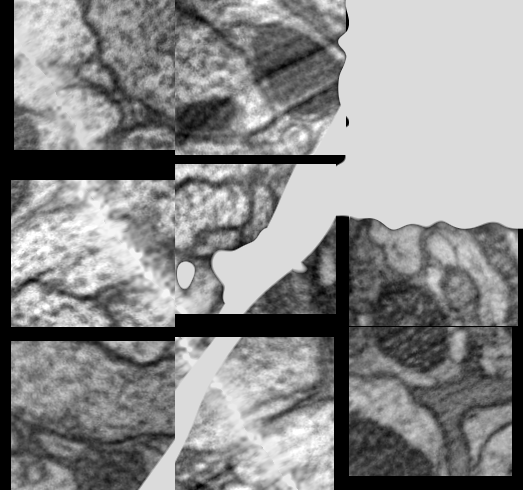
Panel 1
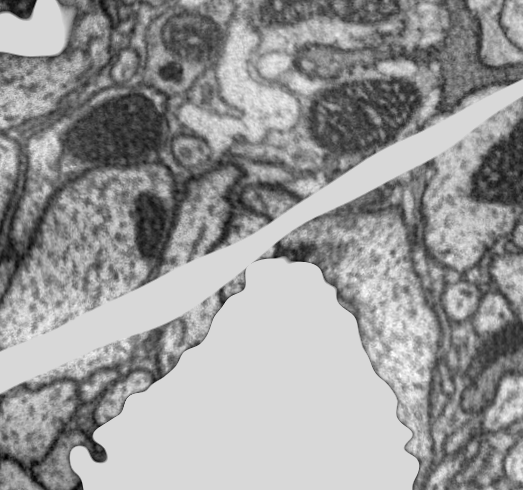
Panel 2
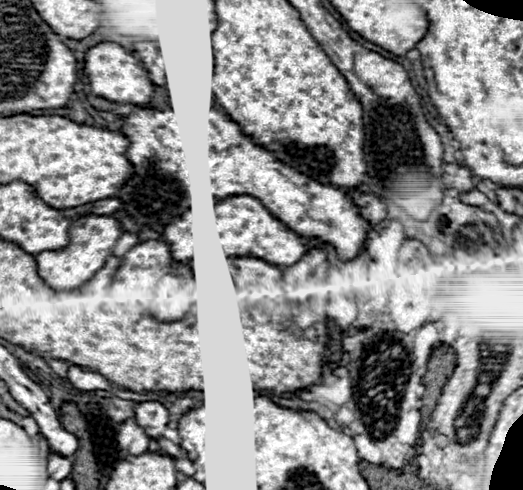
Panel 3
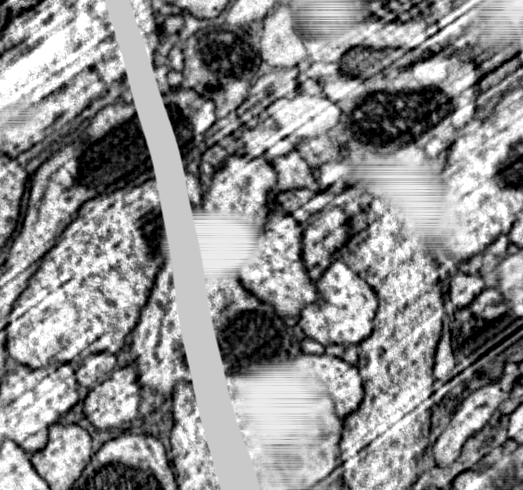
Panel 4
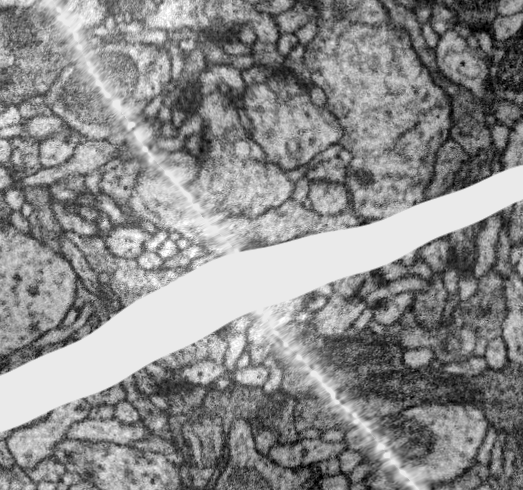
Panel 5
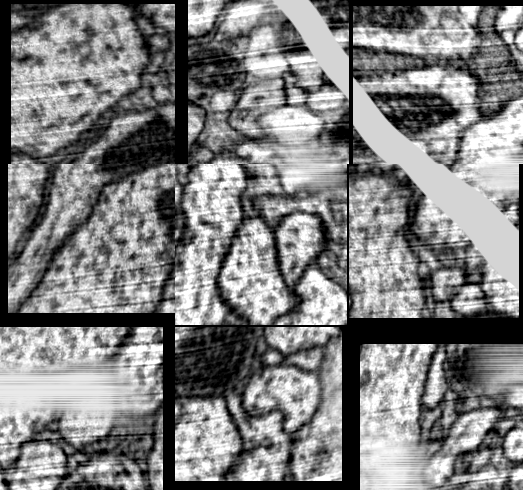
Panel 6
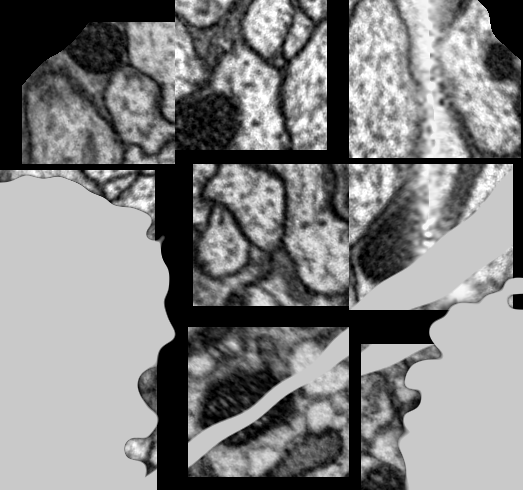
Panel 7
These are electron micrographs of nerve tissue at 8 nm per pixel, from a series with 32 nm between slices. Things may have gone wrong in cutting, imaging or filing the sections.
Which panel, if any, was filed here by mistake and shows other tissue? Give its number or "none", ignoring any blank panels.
5

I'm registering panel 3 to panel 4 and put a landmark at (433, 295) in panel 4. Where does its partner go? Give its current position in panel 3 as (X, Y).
(154, 385)

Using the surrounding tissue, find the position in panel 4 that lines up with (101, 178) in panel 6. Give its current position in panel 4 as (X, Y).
(79, 194)

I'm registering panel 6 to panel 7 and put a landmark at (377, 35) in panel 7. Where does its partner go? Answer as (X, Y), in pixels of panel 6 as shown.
(25, 340)

